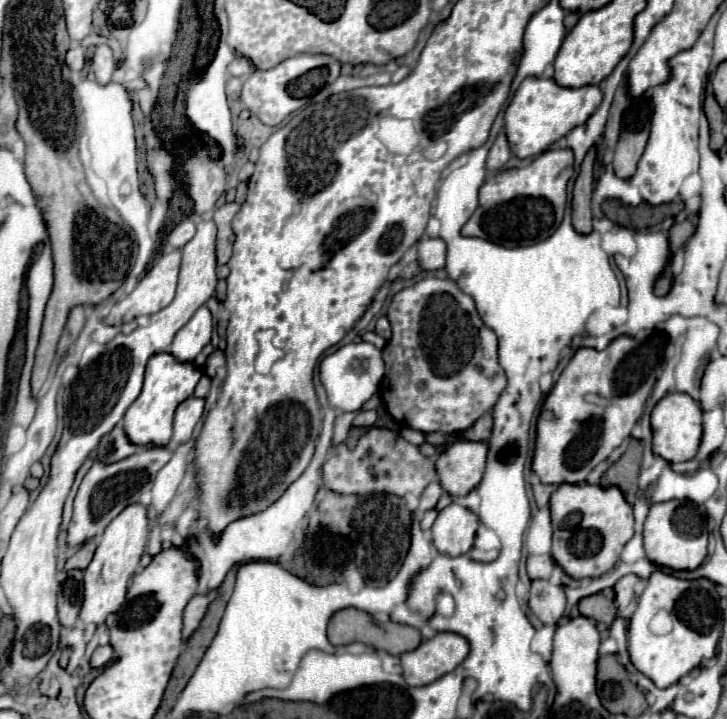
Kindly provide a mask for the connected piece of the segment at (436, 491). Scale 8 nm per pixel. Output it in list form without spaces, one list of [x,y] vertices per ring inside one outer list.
[[[439,481],[429,483],[429,487],[425,489],[425,493],[421,495],[421,501],[419,501],[419,511],[433,509],[433,507],[437,505],[437,501],[439,501],[441,493],[443,493],[443,487],[441,487],[441,483],[439,483]]]

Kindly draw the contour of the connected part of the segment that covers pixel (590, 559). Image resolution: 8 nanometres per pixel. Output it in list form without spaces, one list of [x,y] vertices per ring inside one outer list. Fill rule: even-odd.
[[[589,483],[559,485],[551,495],[553,559],[573,577],[599,577],[613,569],[625,543],[633,537],[633,507],[619,487],[597,487]]]

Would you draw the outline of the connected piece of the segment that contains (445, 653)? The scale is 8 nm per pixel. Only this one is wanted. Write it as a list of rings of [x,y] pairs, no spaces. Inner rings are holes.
[[[437,633],[417,649],[401,655],[403,677],[409,685],[427,685],[453,671],[469,655],[469,641],[457,633]]]

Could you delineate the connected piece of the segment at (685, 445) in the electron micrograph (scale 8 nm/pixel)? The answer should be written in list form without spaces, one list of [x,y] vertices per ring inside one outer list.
[[[669,393],[655,405],[651,413],[651,429],[653,453],[669,463],[689,461],[695,457],[701,443],[701,407],[687,393]]]

